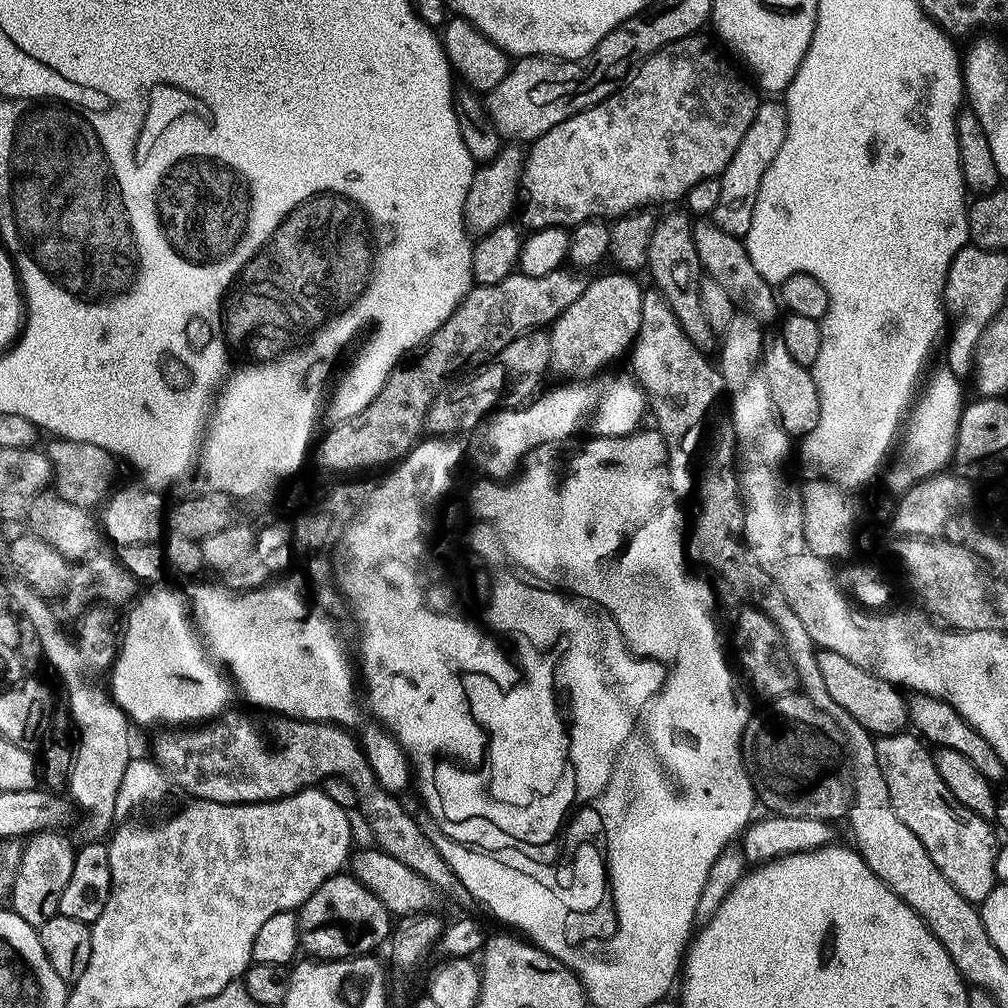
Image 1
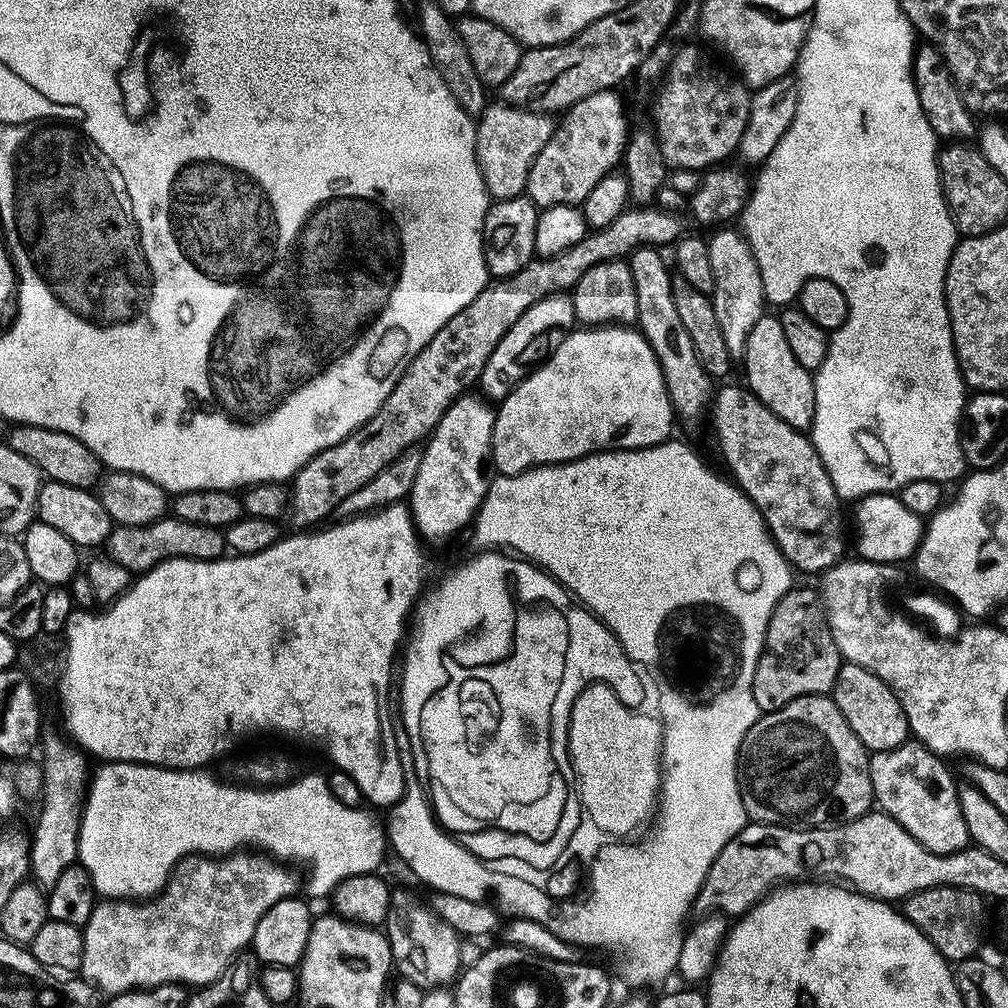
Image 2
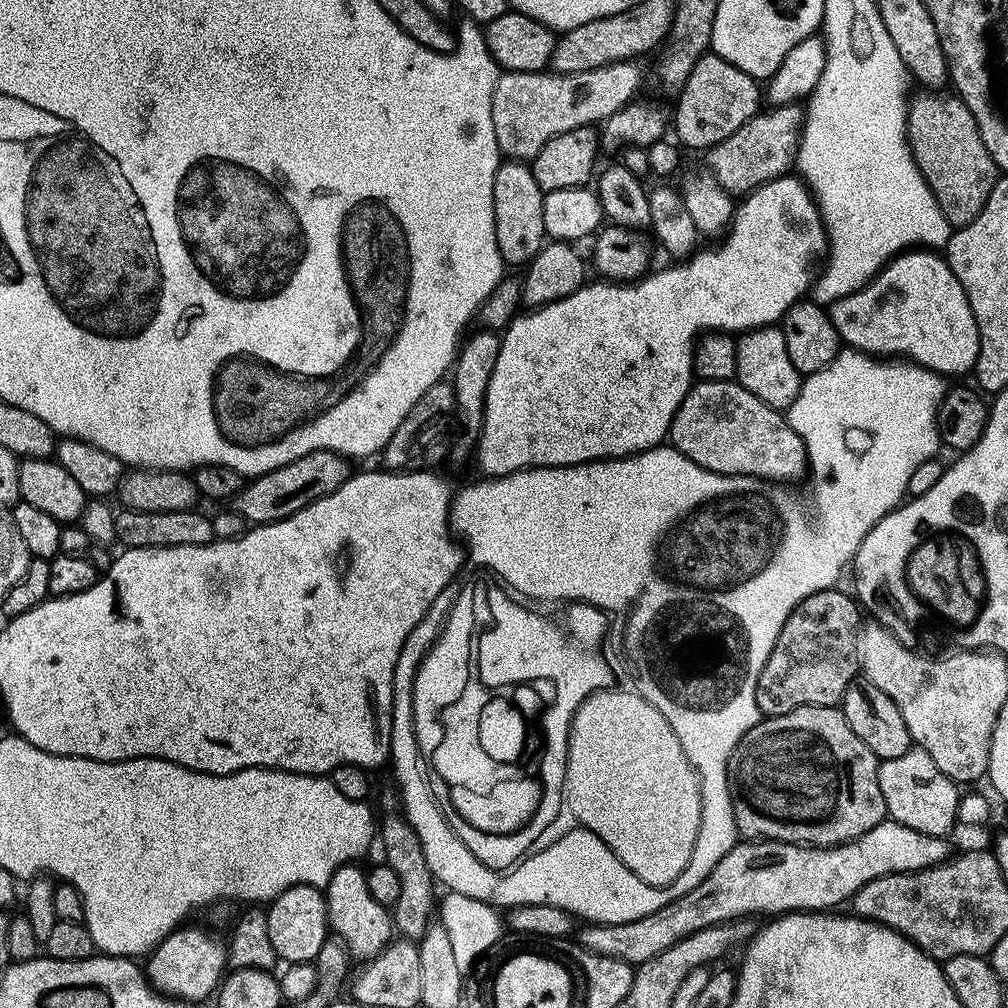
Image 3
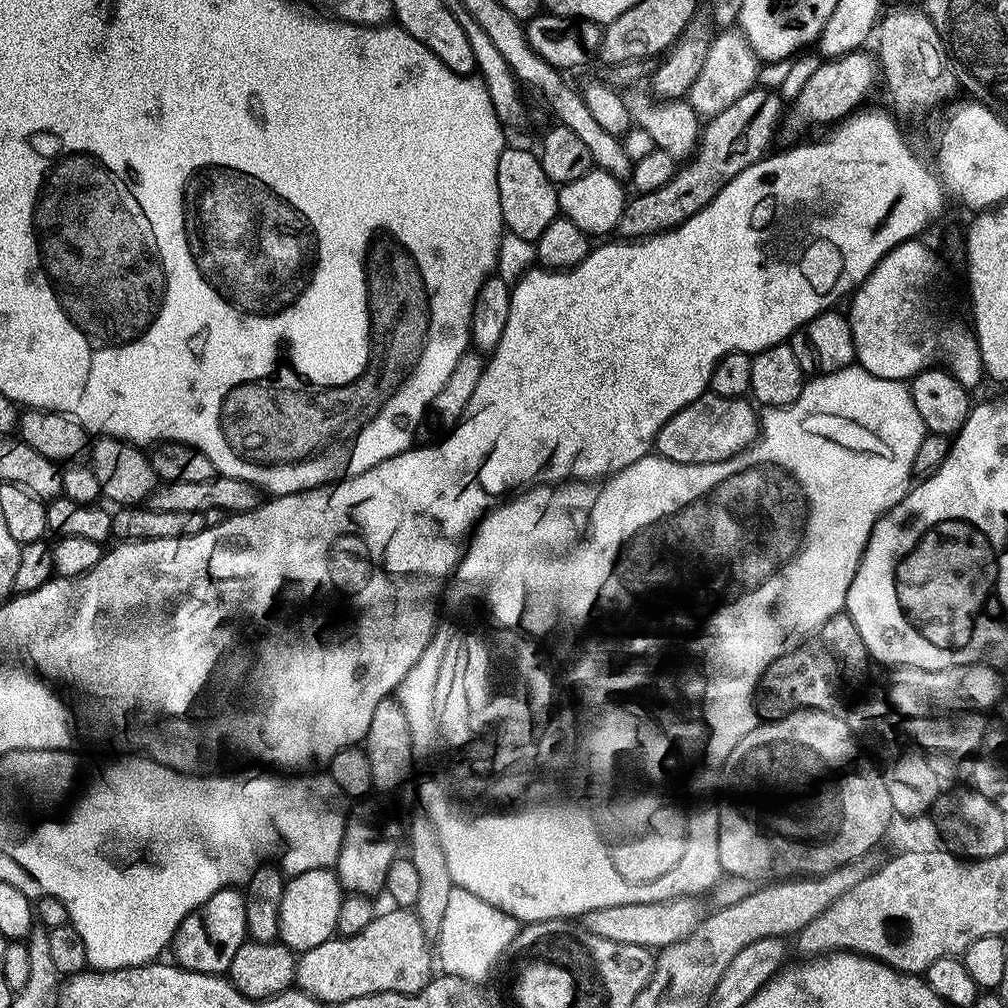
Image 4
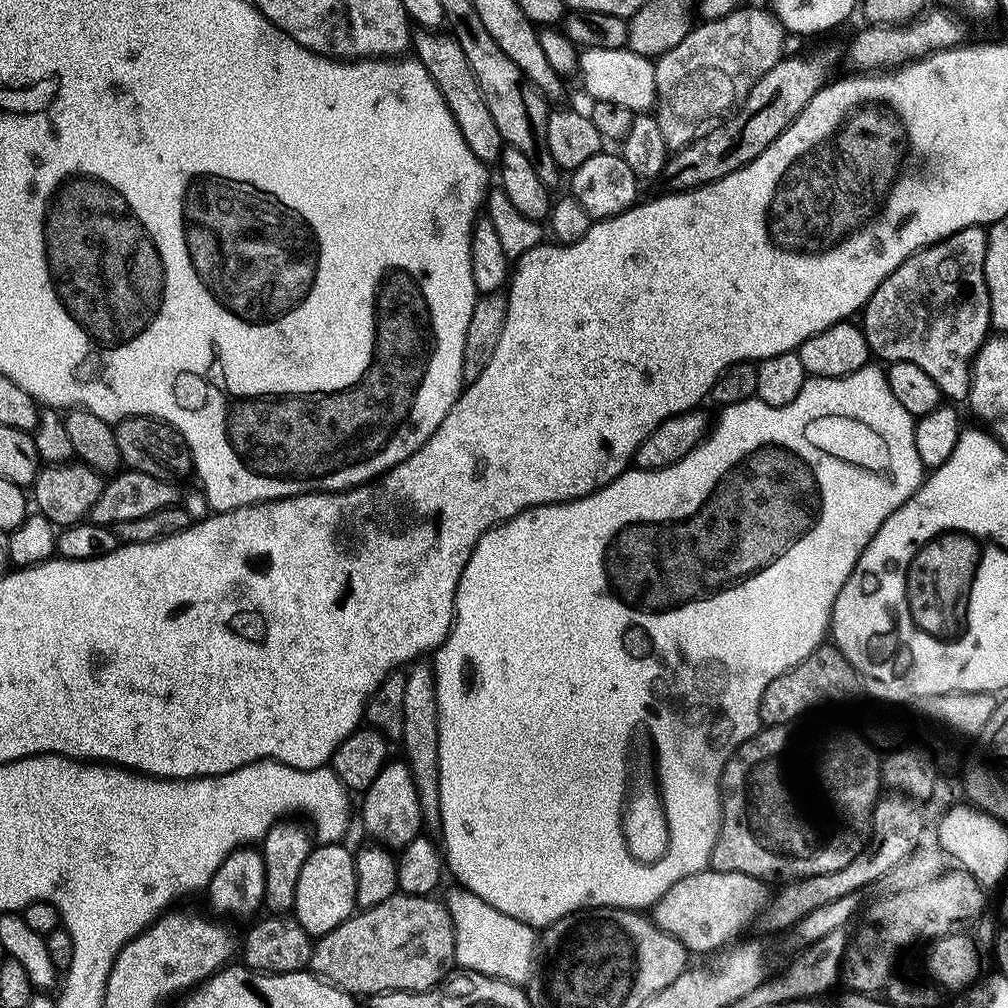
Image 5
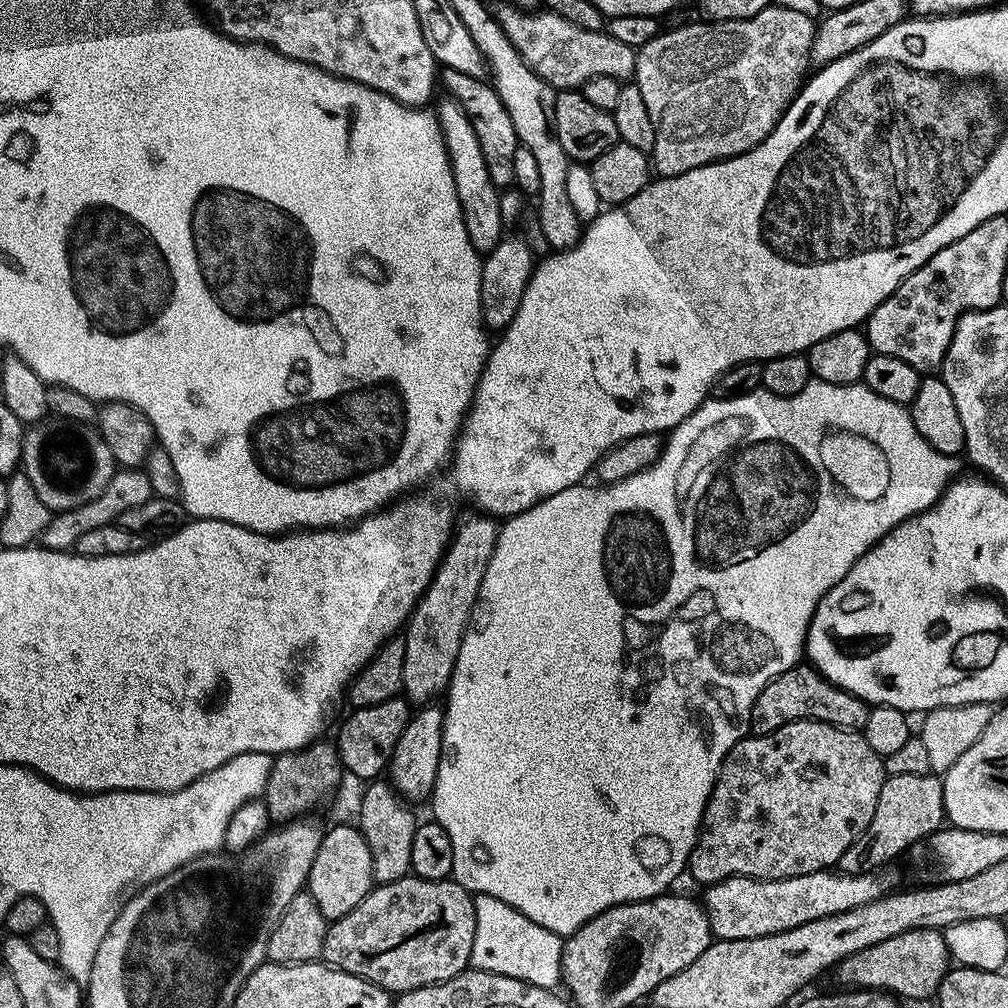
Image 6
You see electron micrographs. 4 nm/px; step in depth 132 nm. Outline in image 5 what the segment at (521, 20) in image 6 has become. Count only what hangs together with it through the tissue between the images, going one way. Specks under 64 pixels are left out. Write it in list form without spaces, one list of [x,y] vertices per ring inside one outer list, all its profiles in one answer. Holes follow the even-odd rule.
[[[627,46],[618,50],[585,48],[578,56],[580,84],[592,95],[593,101],[618,102],[634,114],[644,114],[656,102],[656,65],[642,54],[634,54]]]

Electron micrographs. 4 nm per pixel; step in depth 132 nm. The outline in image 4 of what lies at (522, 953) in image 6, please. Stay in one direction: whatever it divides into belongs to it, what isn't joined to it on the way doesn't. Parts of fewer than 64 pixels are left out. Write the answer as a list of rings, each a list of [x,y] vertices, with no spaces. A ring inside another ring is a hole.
[[[453,885],[442,914],[442,926],[436,937],[436,960],[448,976],[462,978],[474,985],[483,985],[500,956],[519,935],[520,922],[506,914],[491,901],[478,898],[464,887]]]

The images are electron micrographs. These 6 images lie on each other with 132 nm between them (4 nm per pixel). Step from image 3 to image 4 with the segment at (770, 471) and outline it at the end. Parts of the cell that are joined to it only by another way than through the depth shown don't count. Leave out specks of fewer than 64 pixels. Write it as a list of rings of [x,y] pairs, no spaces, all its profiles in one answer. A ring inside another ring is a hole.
[[[711,390],[704,392],[694,398],[690,406],[682,406],[682,410],[678,410],[678,414],[674,414],[674,418],[670,418],[666,426],[662,426],[662,430],[658,430],[655,451],[670,462],[722,462],[756,439],[760,431],[760,421],[755,410],[757,411],[747,399],[726,398],[714,394]]]

